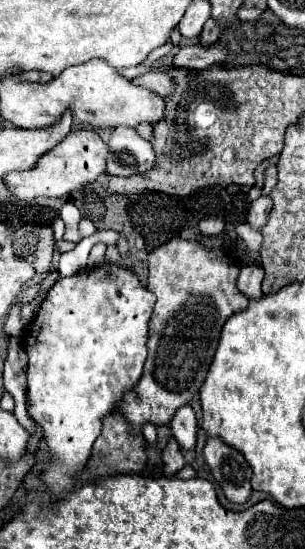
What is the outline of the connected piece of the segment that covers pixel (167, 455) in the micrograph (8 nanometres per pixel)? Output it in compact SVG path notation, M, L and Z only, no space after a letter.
M169 440L167 448L163 450L163 470L165 476L175 476L185 466L185 458L181 454L181 448L175 440Z

